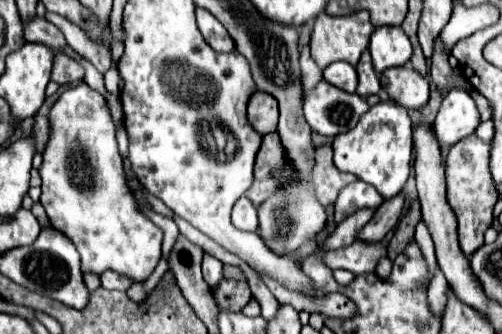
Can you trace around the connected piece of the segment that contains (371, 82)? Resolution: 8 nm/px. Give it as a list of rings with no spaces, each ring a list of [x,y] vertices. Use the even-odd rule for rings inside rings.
[[[364,51],[358,65],[356,65],[356,71],[358,71],[358,87],[356,87],[356,93],[362,95],[362,97],[368,97],[368,95],[374,95],[380,91],[380,79],[372,67],[372,61],[370,61],[370,53]]]

